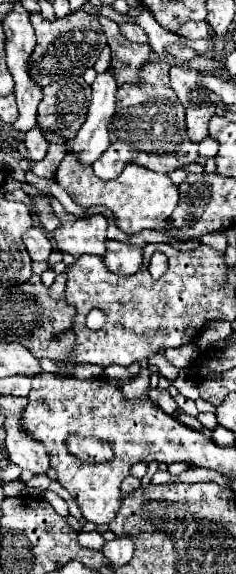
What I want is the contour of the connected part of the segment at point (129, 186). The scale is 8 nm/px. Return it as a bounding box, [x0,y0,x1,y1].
[55,153,179,235]

